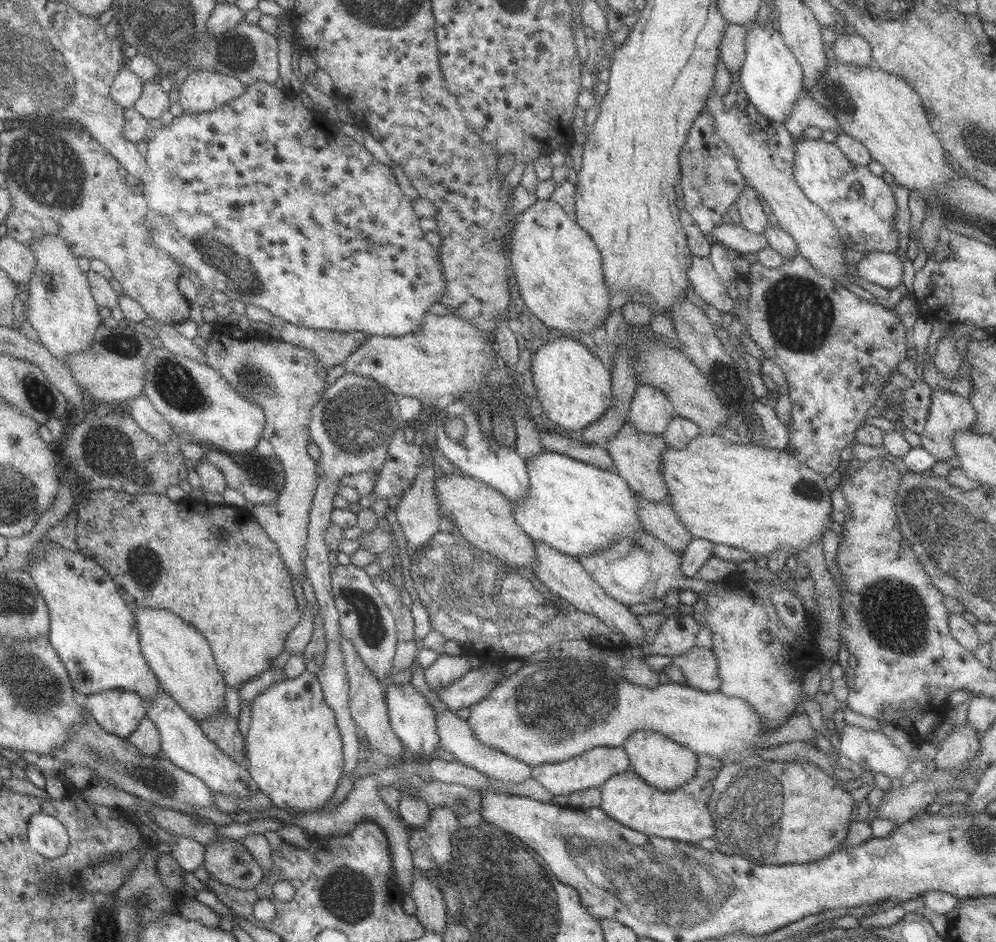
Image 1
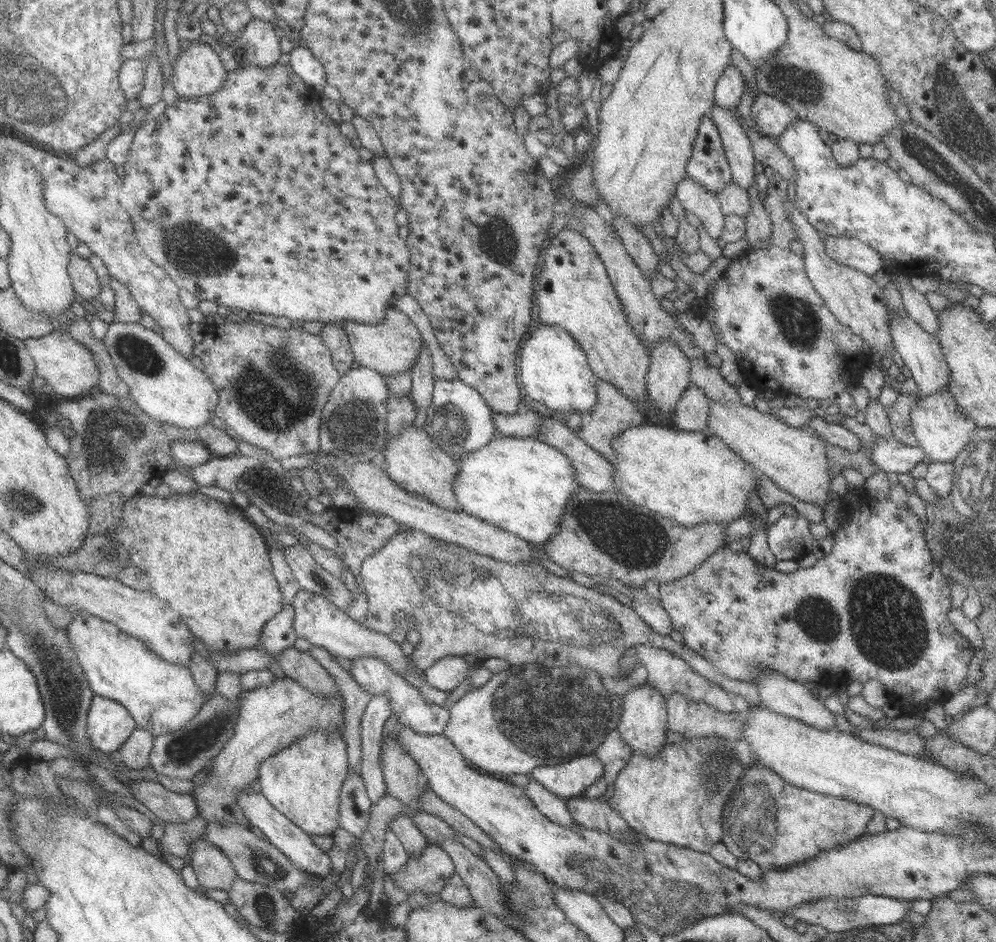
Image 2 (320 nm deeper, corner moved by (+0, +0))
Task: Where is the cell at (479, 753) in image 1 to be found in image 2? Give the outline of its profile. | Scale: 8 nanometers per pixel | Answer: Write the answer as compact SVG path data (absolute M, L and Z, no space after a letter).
M532 780L528 783L528 788L524 789L527 797L532 800L537 810L548 820L554 821L554 824L560 824L564 828L575 828L577 822L568 812L566 801L546 790L537 780Z

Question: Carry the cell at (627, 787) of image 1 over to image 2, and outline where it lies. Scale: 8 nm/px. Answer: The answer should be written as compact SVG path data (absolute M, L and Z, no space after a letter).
M712 735L688 739L678 744L667 744L653 757L634 752L614 782L614 795L608 801L610 808L622 815L636 832L650 840L709 853L710 848L722 840L722 812L746 767L734 758L734 750L730 750L724 742L730 742L730 739L720 740L720 737Z

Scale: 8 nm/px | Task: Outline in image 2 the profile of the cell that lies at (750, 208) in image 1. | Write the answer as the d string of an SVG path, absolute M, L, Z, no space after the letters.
M714 105L709 110L711 119L718 129L729 165L732 179L743 190L750 190L755 183L755 152L746 130L729 109Z

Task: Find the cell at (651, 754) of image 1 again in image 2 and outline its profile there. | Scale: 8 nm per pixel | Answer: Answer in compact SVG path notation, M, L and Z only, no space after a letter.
M647 682L622 696L624 702L622 702L622 714L617 731L634 752L653 757L668 744L669 729L665 697L656 688L649 686Z

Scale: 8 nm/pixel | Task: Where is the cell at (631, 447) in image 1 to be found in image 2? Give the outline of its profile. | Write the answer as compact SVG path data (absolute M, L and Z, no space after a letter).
M597 378L595 387L597 394L596 404L587 413L572 412L564 419L564 422L568 428L571 428L576 433L576 436L589 444L590 448L593 448L604 458L607 458L610 463L614 464L616 456L614 456L614 449L611 447L612 439L615 439L622 431L630 427L643 425L648 422L648 418L613 384Z

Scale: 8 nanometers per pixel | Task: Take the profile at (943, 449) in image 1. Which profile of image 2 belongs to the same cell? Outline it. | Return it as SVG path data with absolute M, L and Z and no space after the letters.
M896 314L889 318L889 328L892 336L893 346L902 357L905 366L912 372L912 378L919 386L918 396L927 397L934 391L940 389L951 389L951 374L947 365L945 355L941 350L939 341L930 336L928 332L924 332L918 324L914 323L908 314Z

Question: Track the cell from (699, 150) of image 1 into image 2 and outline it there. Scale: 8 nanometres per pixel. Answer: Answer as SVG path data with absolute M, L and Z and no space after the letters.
M711 114L701 118L686 172L690 179L715 195L722 192L726 185L734 183L729 160Z

